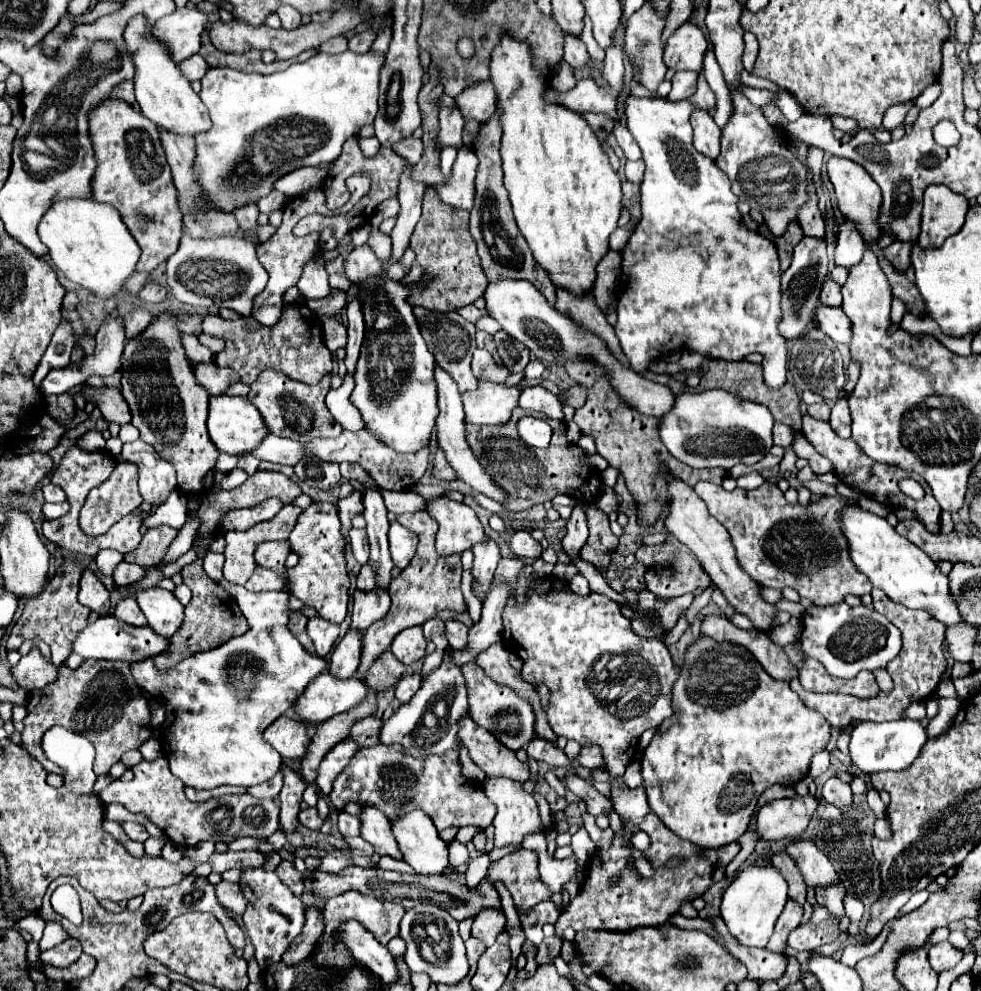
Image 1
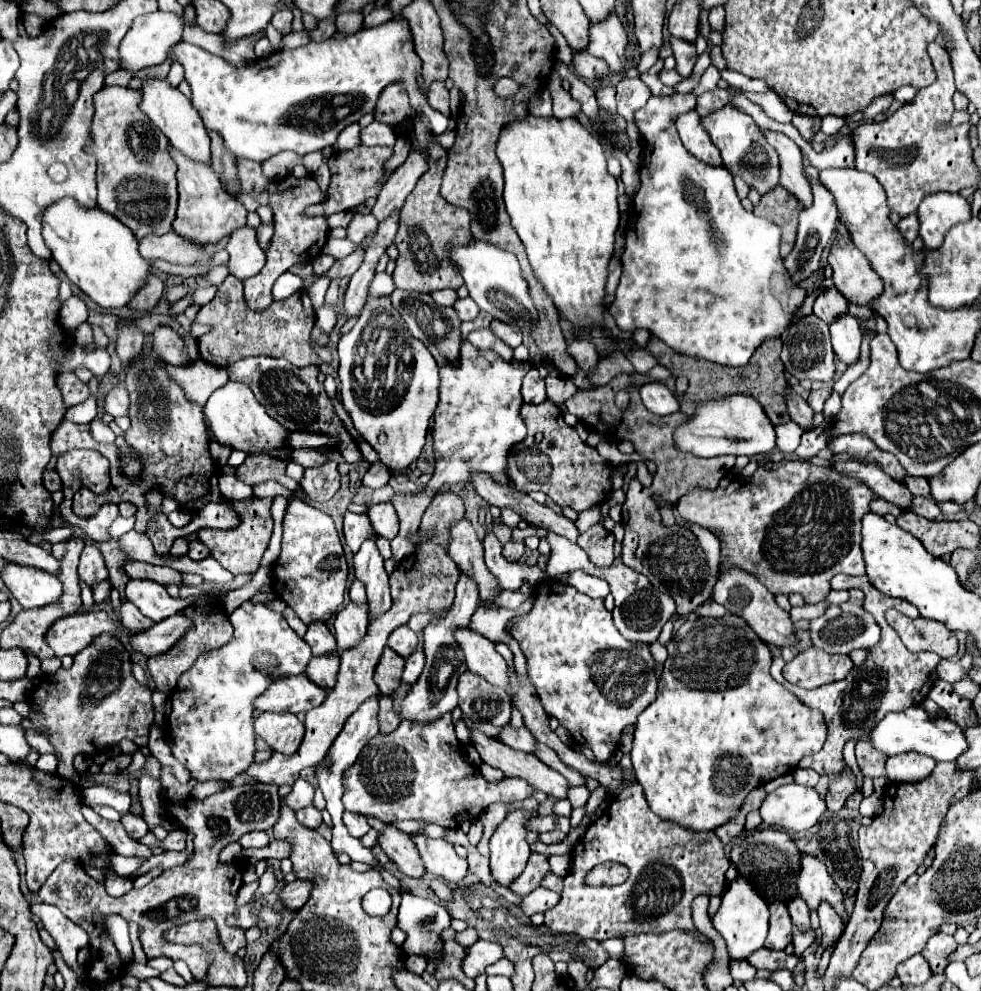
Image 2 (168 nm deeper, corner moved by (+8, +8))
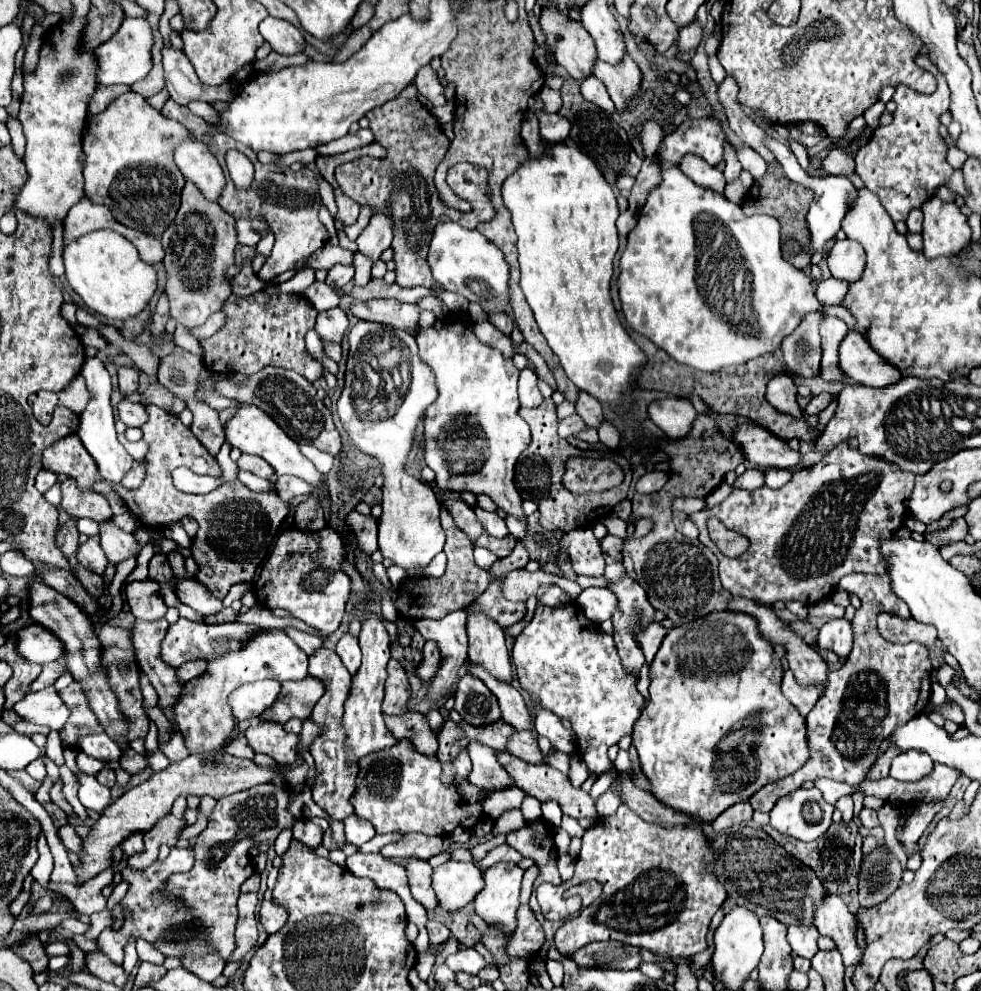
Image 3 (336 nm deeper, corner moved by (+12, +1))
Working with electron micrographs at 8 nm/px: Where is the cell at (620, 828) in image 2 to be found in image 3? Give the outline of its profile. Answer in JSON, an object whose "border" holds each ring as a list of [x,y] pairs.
{"border":[[[627,805],[619,807],[619,811],[611,817],[601,817],[597,823],[593,823],[585,831],[583,847],[575,863],[575,875],[563,885],[571,887],[581,881],[595,879],[603,885],[603,893],[577,917],[565,921],[557,929],[555,949],[563,957],[569,957],[573,951],[593,941],[619,941],[619,943],[643,947],[651,953],[659,953],[669,959],[685,959],[707,949],[705,935],[707,935],[711,917],[717,913],[717,909],[725,901],[723,887],[719,887],[717,879],[711,873],[707,873],[713,861],[715,861],[715,855],[699,825],[663,829],[659,825],[645,823]]]}

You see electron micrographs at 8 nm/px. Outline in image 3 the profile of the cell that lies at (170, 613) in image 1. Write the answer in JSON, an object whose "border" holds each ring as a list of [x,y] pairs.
{"border":[[[151,579],[127,583],[125,597],[127,597],[127,605],[131,607],[131,613],[137,619],[155,621],[167,613],[167,605],[163,603],[163,597],[159,595],[159,587],[155,587]]]}

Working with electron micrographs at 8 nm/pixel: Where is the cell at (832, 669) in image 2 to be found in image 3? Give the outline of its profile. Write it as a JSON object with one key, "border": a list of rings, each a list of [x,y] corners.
{"border":[[[785,671],[785,675],[783,675],[783,695],[799,709],[799,713],[803,717],[807,717],[807,713],[811,711],[811,707],[815,705],[815,701],[821,695],[821,689],[803,689],[803,687],[797,685],[793,673]]]}

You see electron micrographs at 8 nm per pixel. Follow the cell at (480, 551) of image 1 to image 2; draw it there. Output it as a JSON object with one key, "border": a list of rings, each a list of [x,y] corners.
{"border":[[[461,572],[455,592],[457,594],[455,594],[455,602],[451,606],[451,612],[445,618],[435,620],[425,628],[425,646],[423,646],[425,668],[423,668],[419,680],[411,686],[411,690],[401,700],[401,708],[399,708],[401,720],[409,720],[415,724],[429,724],[429,722],[435,722],[457,708],[455,686],[457,686],[457,678],[467,670],[467,666],[463,664],[463,652],[459,652],[459,646],[455,644],[453,632],[455,632],[455,628],[459,628],[459,624],[469,626],[469,618],[475,612],[477,600],[479,600],[477,582],[469,574]]]}

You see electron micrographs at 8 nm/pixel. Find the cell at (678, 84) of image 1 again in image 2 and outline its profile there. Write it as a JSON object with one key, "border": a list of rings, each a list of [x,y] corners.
{"border":[[[671,38],[671,48],[673,48],[673,56],[675,56],[675,72],[681,78],[689,78],[689,74],[693,72],[697,54],[695,54],[695,44],[687,44],[685,40],[675,40]]]}

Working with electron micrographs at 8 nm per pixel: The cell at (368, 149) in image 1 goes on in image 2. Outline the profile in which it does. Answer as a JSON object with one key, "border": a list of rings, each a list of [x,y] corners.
{"border":[[[355,122],[355,124],[349,124],[349,126],[337,136],[337,142],[333,144],[333,152],[345,152],[345,150],[353,150],[353,148],[361,146],[359,134],[361,134],[361,126],[359,126],[357,122]]]}

